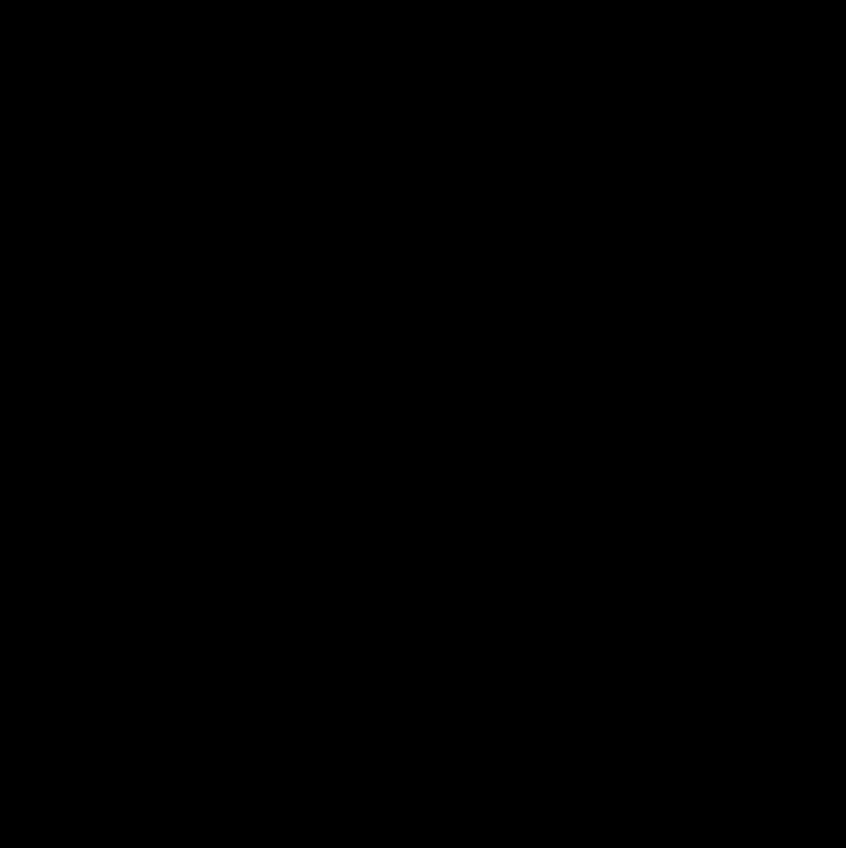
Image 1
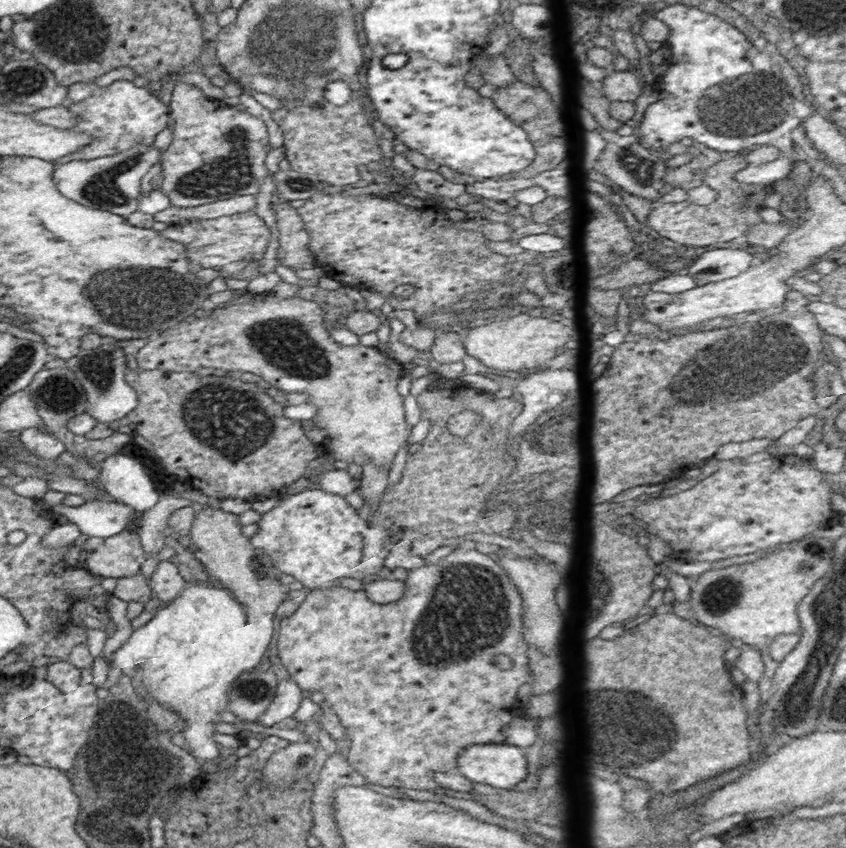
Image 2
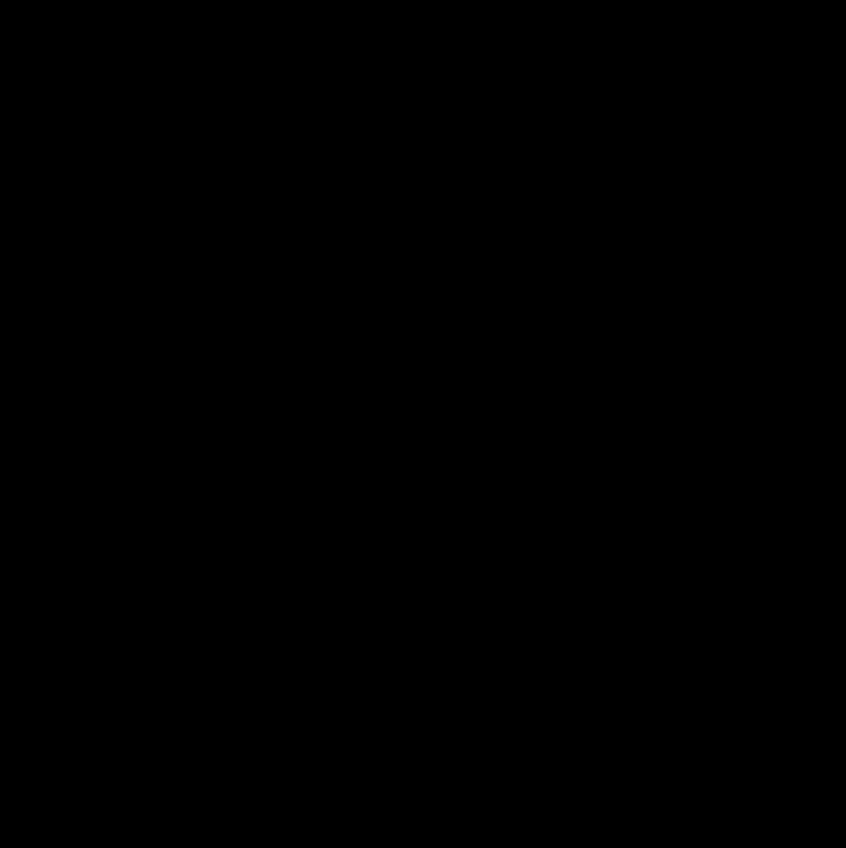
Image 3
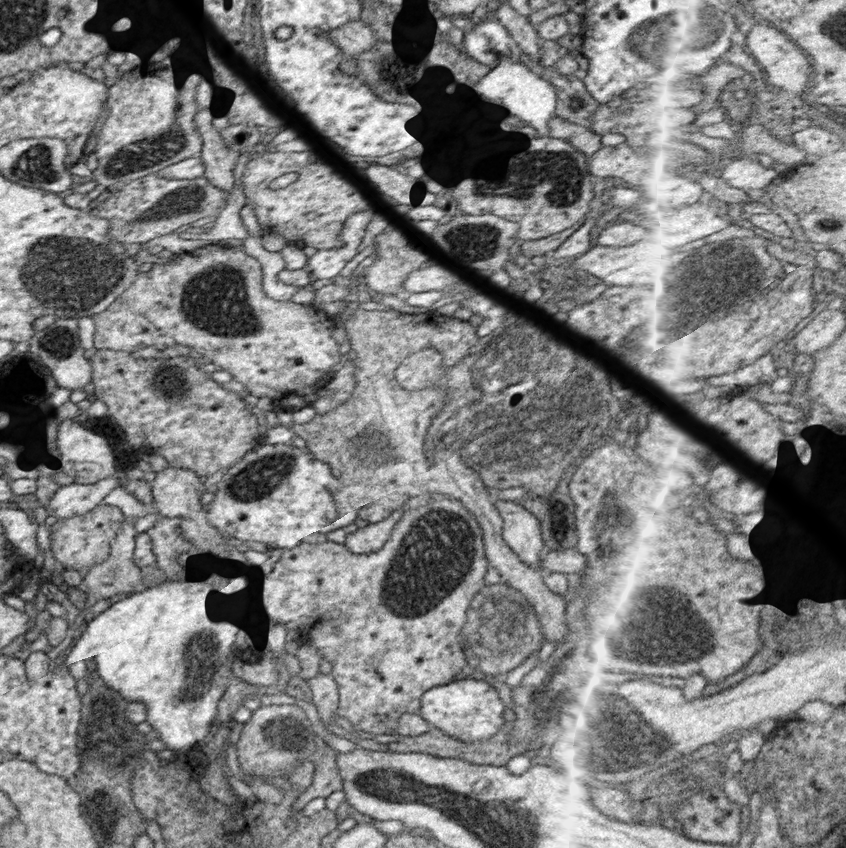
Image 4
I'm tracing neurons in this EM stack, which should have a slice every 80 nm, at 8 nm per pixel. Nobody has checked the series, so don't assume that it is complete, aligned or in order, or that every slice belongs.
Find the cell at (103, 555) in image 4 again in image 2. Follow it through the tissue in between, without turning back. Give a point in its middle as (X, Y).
(122, 556)

